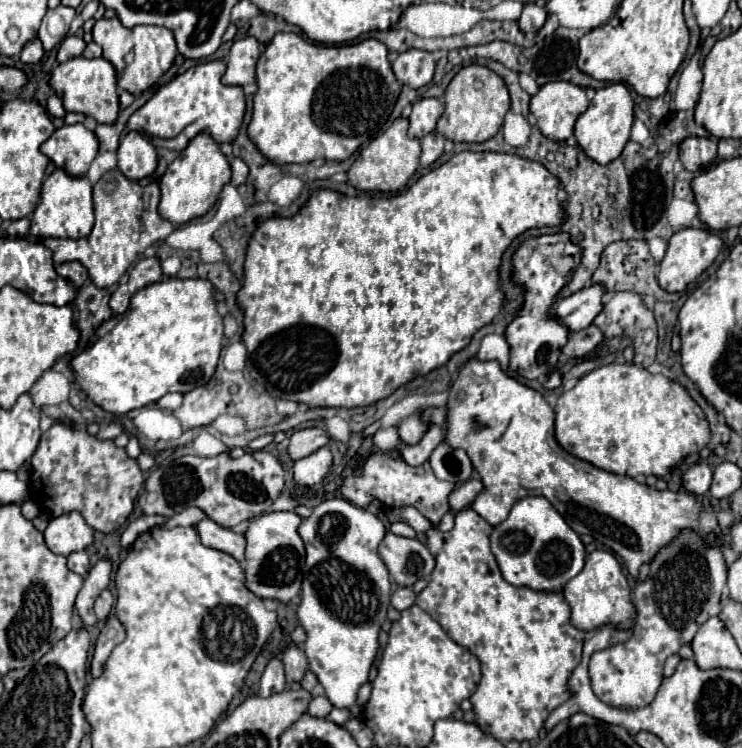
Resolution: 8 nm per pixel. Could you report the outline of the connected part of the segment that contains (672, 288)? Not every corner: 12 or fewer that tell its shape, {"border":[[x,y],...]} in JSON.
{"border":[[682,228],[668,240],[658,282],[682,292],[718,256],[722,238]]}

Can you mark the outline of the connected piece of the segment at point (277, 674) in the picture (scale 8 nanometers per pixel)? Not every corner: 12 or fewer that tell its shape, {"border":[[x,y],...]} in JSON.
{"border":[[272,658],[260,678],[260,694],[286,688],[284,664]]}

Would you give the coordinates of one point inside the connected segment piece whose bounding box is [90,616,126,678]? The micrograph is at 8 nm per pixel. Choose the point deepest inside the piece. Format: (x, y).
(113, 633)

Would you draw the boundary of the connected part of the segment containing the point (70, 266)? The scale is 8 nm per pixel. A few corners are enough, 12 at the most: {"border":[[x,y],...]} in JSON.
{"border":[[78,262],[56,266],[62,278],[76,288],[88,280],[86,268]]}

